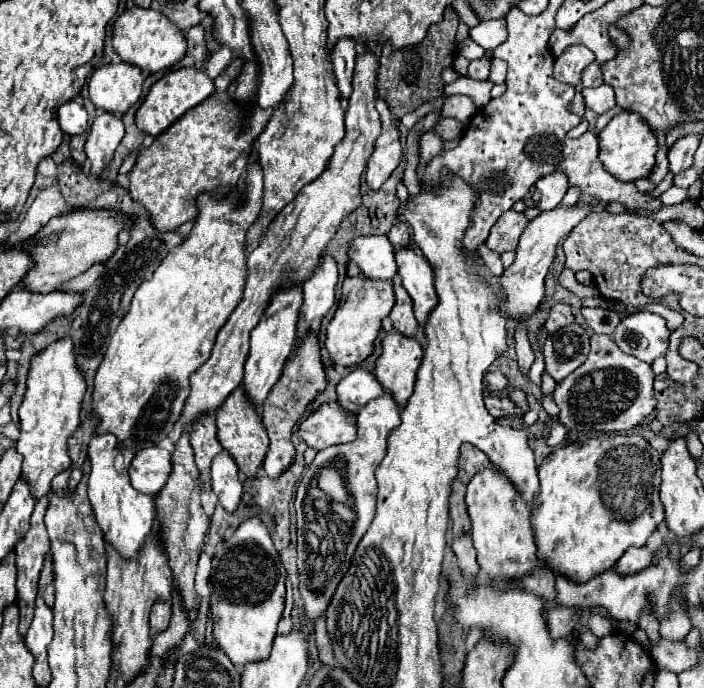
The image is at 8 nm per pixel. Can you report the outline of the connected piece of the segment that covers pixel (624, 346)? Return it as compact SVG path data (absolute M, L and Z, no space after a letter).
M644 310L622 318L612 338L622 352L652 364L656 358L666 356L668 336L670 330L666 326L666 320Z

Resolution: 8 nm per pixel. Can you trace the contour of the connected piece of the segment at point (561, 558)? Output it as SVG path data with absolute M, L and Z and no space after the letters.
M602 434L600 438L588 439L590 440L584 439L562 446L544 458L542 466L538 468L540 476L538 506L532 512L538 558L548 568L552 568L554 574L562 574L574 582L586 582L596 574L610 570L616 562L618 574L622 576L636 574L648 568L654 560L654 554L644 544L648 536L656 530L656 526L664 520L664 506L658 498L660 454L640 434L616 434L616 436Z

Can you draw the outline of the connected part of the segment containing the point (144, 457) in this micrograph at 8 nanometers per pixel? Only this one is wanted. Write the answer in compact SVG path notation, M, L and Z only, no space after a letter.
M146 448L140 450L130 466L132 486L142 492L156 496L166 484L172 470L172 454L164 448Z

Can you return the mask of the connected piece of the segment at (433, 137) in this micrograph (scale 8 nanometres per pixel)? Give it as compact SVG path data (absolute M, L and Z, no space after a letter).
M430 130L420 138L420 162L422 162L422 166L418 168L418 176L424 174L430 160L438 154L442 154L442 138Z

